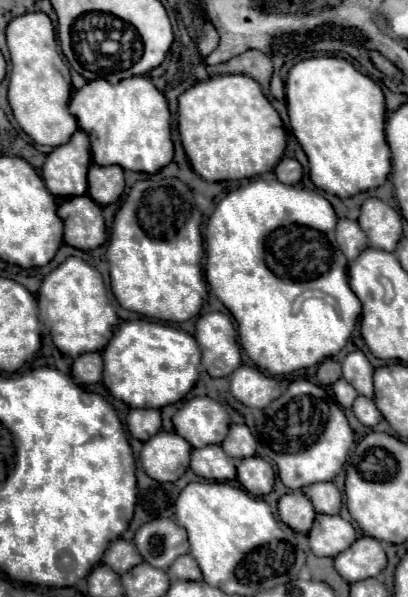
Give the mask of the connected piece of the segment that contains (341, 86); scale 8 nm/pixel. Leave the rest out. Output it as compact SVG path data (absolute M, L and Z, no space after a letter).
M320 56L298 62L286 80L290 126L310 160L312 182L340 198L378 188L390 174L390 148L384 138L384 94L348 60Z

